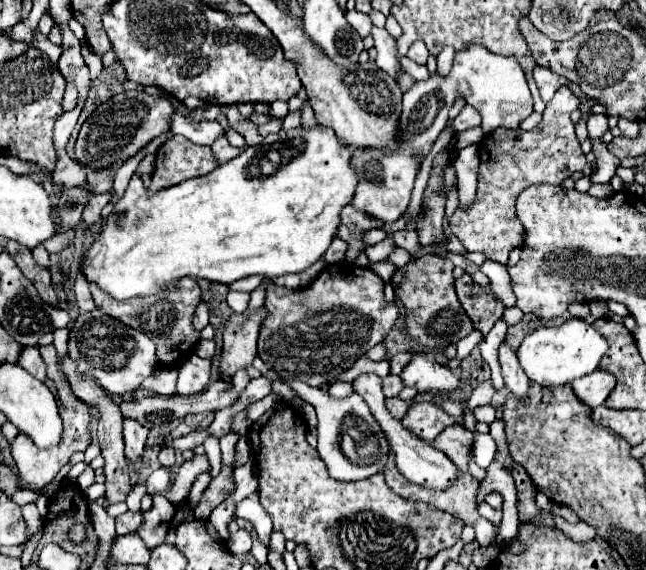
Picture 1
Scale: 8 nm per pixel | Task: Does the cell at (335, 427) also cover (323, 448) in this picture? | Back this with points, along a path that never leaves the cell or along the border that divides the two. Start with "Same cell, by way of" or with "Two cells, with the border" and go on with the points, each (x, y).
Same cell, by way of (327, 438)

